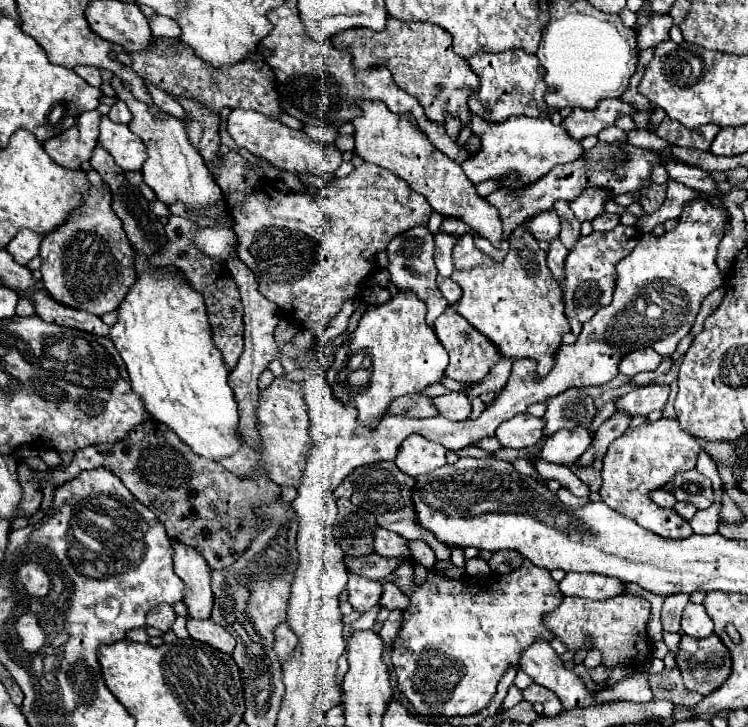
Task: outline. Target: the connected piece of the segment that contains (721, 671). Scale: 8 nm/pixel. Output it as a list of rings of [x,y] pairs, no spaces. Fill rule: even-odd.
[[[683,634],[681,638],[681,650],[677,654],[677,662],[683,662],[685,656],[687,660],[697,660],[697,662],[703,662],[705,666],[709,666],[711,670],[711,678],[703,684],[695,682],[691,674],[685,674],[683,672],[683,682],[689,690],[695,690],[703,696],[715,692],[723,680],[727,680],[727,676],[731,674],[731,652],[727,652],[727,646],[723,644],[723,640],[719,640],[719,636],[711,634],[709,638],[703,638],[703,640],[695,640],[695,638],[689,638],[687,634]]]

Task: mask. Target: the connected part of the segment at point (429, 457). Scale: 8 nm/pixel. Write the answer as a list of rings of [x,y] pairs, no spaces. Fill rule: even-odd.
[[[419,434],[407,436],[407,440],[401,444],[399,454],[395,458],[395,464],[401,472],[409,476],[419,476],[433,472],[435,468],[445,464],[445,448],[441,444],[435,444],[433,440],[427,440]]]

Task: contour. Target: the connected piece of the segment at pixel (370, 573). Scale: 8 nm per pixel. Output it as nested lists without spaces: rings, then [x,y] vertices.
[[[367,554],[367,556],[361,556],[361,558],[345,556],[345,566],[349,570],[363,574],[367,578],[375,578],[375,580],[387,578],[391,572],[395,572],[395,568],[401,562],[405,562],[405,556],[399,556],[399,558],[385,558],[385,556],[379,556],[379,554]]]

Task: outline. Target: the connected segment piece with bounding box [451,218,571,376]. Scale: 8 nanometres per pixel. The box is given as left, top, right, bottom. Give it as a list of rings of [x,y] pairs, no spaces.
[[[529,218],[511,234],[511,248],[501,262],[475,248],[471,234],[459,236],[453,248],[455,270],[451,278],[463,288],[463,296],[455,304],[455,310],[483,332],[503,356],[511,360],[533,358],[537,360],[537,374],[545,376],[555,364],[549,354],[555,354],[561,336],[571,328],[563,312],[561,286],[555,284],[551,270],[547,268],[547,254],[539,248],[539,242],[527,228]]]

